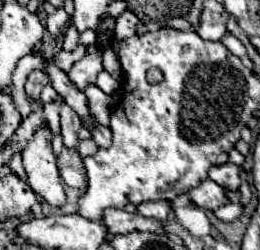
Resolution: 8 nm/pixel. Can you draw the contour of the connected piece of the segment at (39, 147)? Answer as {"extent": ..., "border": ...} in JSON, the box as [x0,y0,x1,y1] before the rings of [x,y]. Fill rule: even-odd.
{"extent":[22,128,66,206],"border":[[[46,128],[38,130],[32,142],[22,152],[22,160],[28,174],[28,186],[32,186],[32,190],[50,206],[64,206],[66,204],[64,184],[58,174],[50,142],[52,142],[50,132]]]}

